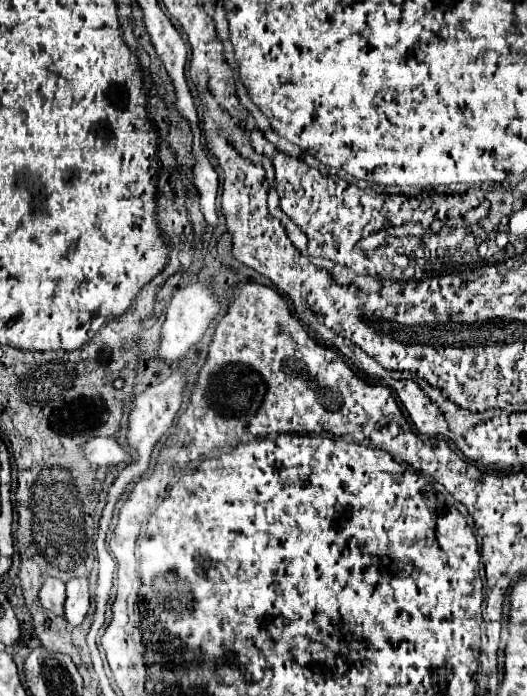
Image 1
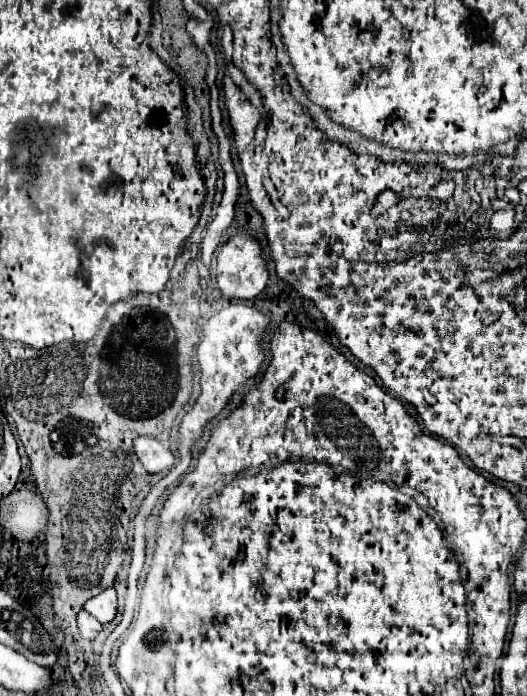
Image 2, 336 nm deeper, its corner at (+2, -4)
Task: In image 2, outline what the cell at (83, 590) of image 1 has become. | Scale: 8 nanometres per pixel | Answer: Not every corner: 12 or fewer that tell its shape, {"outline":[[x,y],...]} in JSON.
{"outline":[[116,589],[92,597],[86,607],[100,623],[118,613]]}

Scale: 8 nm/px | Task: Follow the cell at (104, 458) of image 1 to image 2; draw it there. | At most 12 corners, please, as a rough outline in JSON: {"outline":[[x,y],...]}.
{"outline":[[136,437],[134,451],[148,473],[174,465],[172,449],[154,437]]}

